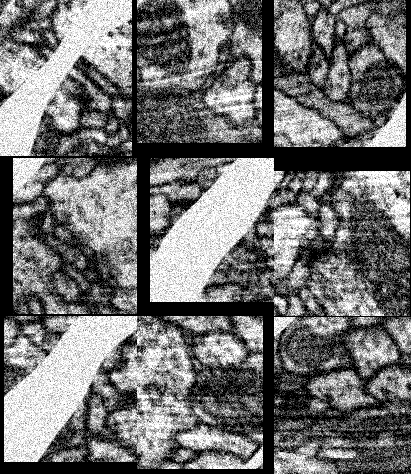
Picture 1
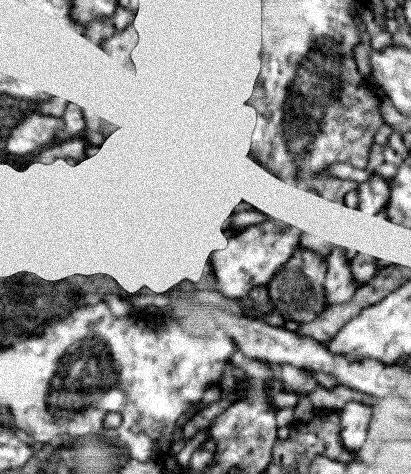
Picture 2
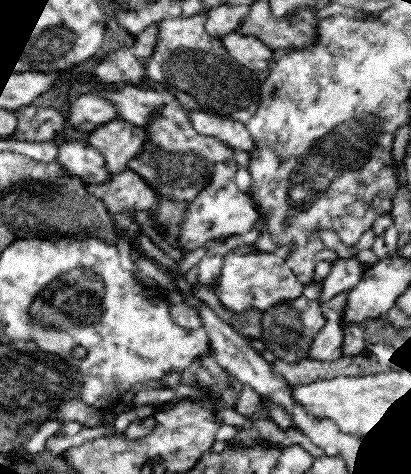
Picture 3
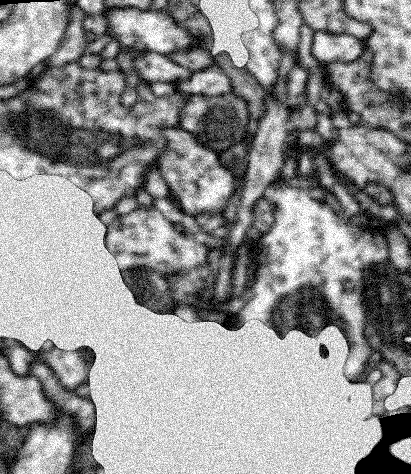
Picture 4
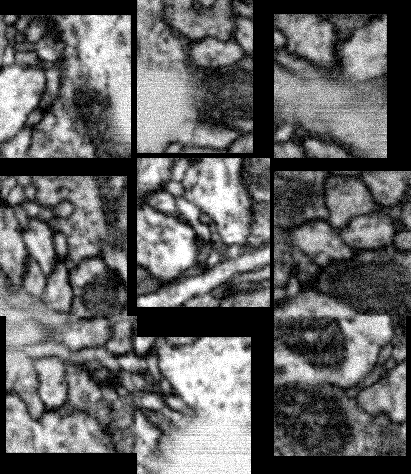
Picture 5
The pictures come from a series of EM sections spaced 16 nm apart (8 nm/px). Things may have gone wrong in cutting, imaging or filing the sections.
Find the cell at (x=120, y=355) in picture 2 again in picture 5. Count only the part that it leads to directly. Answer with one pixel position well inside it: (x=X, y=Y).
(x=238, y=375)

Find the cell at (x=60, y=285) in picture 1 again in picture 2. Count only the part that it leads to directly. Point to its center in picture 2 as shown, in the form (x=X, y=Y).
(x=204, y=455)

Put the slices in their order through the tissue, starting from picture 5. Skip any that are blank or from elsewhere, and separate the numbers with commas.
5, 4, 3, 2, 1

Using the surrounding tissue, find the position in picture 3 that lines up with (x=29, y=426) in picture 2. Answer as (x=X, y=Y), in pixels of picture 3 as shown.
(x=6, y=317)

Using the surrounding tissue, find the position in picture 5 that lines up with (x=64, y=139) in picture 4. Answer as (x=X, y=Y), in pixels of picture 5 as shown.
(x=104, y=136)

